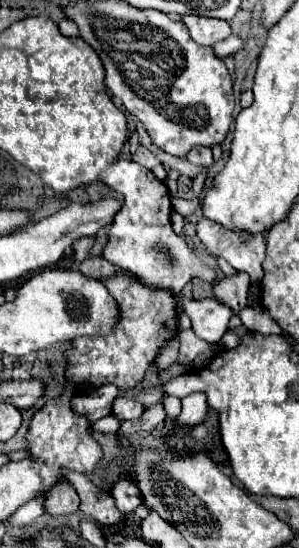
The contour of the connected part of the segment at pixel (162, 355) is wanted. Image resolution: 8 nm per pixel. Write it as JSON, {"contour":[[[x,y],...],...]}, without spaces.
{"contour":[[[173,337],[165,347],[159,349],[157,359],[153,361],[153,365],[157,367],[157,371],[163,371],[163,369],[171,367],[177,361],[177,357],[179,357],[179,339]]]}

